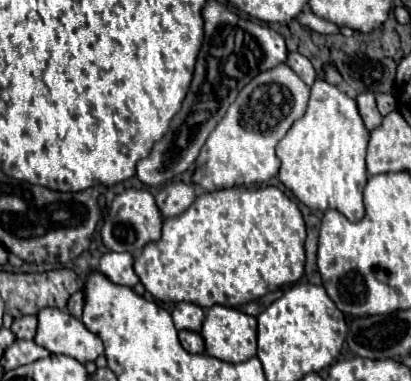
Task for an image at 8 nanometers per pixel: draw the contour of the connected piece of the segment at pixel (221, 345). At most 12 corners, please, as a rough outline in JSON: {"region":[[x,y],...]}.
{"region":[[212,306],[206,354],[224,362],[256,356],[256,318]]}

